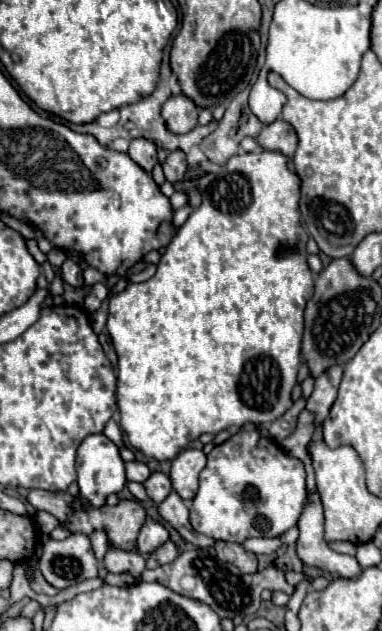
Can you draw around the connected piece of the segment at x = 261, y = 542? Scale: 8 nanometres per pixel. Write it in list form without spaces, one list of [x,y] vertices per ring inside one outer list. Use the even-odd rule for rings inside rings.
[[[248,538],[242,546],[254,554],[274,554],[280,548],[278,538]]]

